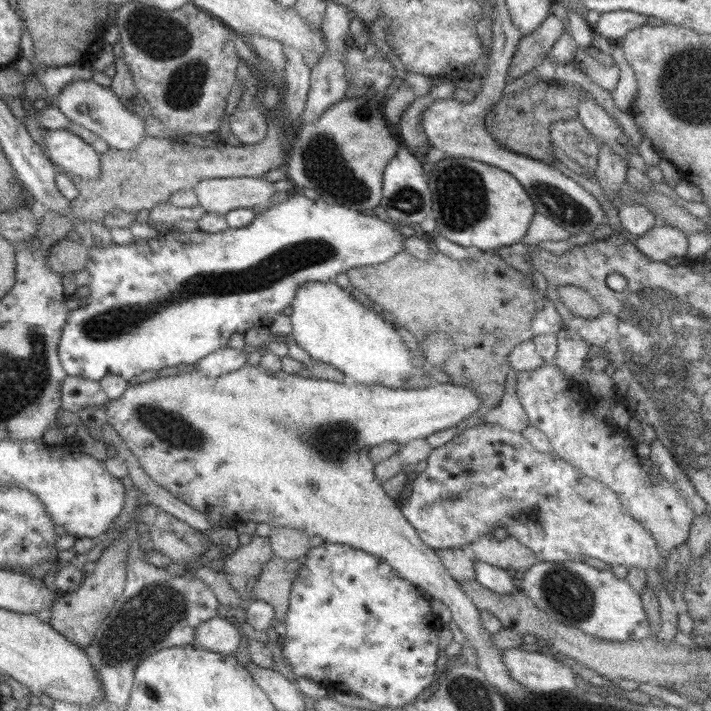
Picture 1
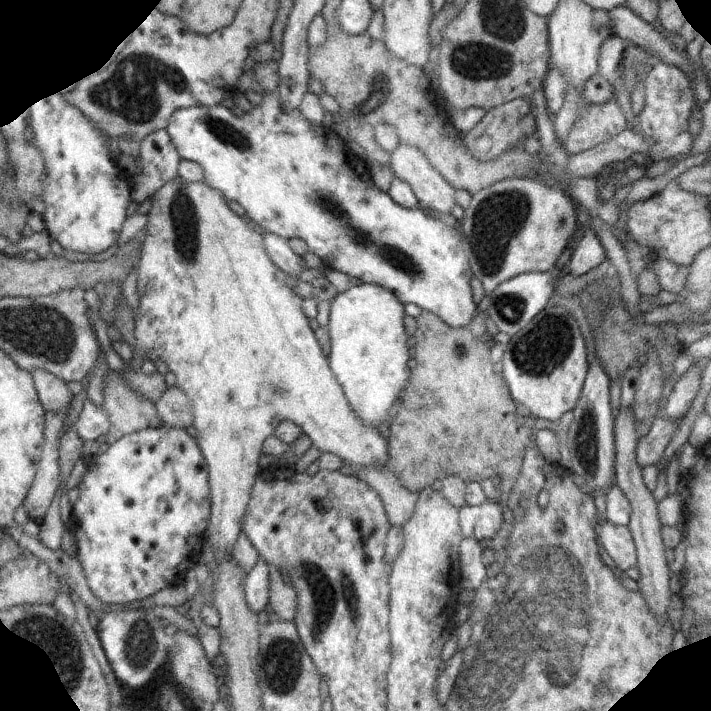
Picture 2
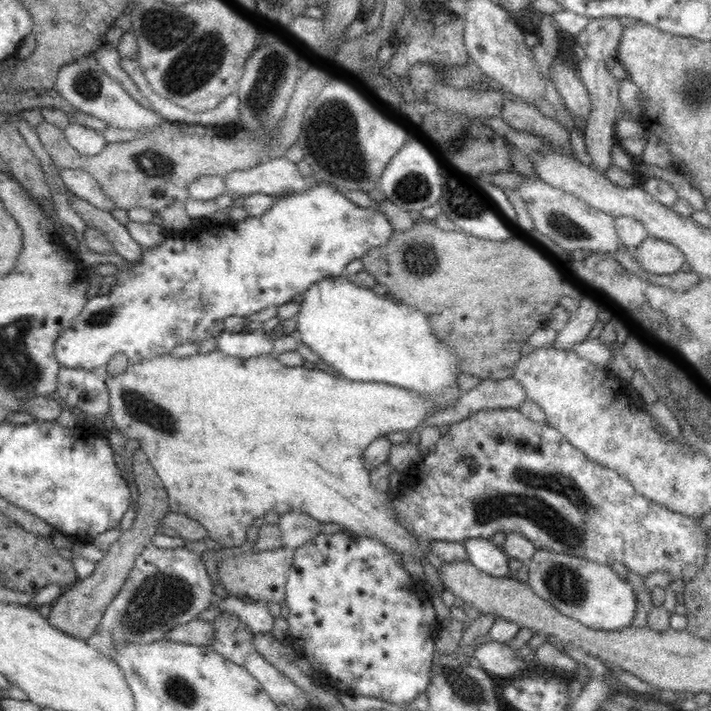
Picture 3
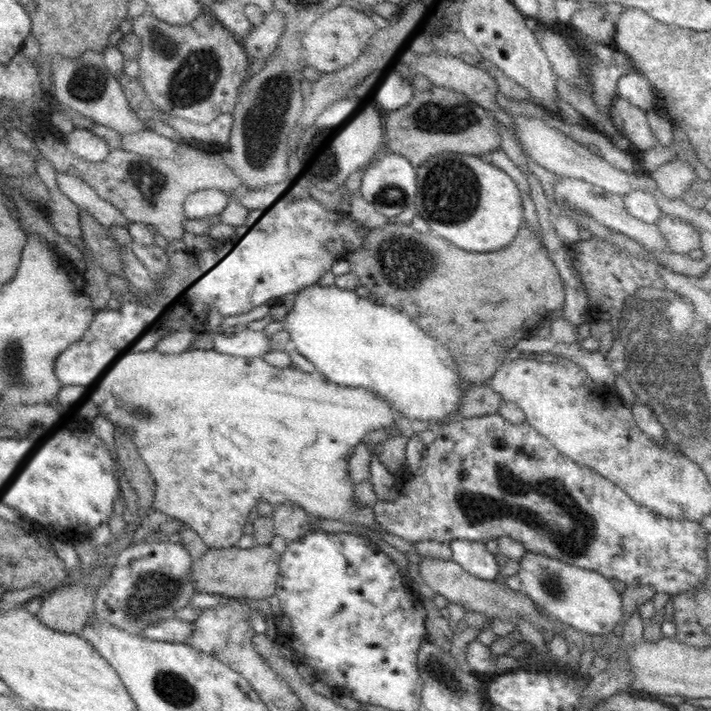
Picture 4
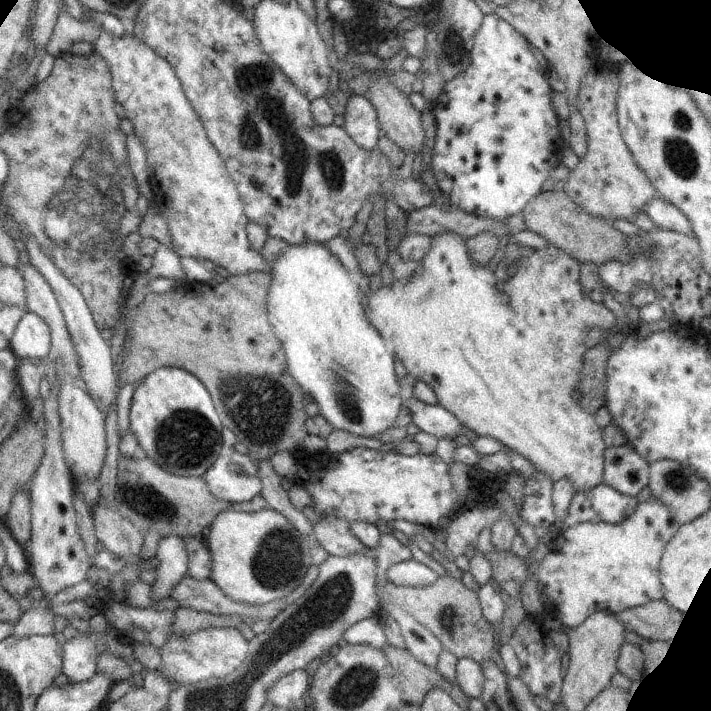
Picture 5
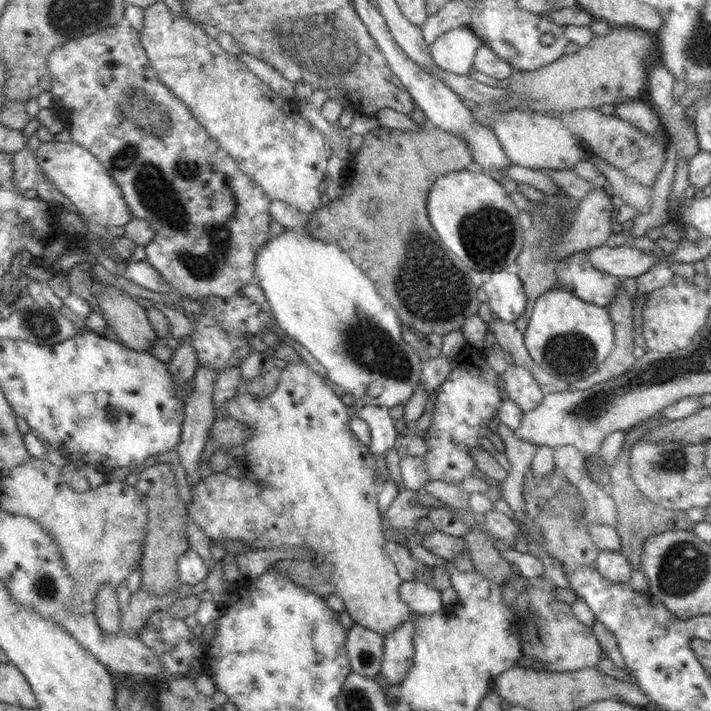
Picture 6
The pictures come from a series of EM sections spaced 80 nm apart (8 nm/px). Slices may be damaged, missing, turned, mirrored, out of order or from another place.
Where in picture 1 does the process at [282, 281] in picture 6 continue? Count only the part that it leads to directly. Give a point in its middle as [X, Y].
[333, 327]

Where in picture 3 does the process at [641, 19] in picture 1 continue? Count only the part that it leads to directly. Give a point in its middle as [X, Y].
[599, 39]

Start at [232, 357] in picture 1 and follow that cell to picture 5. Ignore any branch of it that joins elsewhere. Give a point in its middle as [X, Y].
[439, 421]

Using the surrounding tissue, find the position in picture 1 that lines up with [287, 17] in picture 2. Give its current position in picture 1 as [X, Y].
[44, 203]

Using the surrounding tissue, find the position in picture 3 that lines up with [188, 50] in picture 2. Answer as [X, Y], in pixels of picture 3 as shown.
[18, 297]

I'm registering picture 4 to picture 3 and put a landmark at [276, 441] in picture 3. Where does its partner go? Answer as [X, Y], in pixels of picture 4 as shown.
[265, 440]

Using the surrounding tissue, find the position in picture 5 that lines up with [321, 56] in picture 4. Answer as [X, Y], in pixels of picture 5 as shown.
[237, 648]

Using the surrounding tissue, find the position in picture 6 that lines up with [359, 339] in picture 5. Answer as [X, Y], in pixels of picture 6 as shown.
[335, 352]

